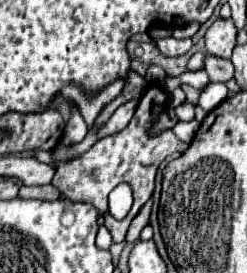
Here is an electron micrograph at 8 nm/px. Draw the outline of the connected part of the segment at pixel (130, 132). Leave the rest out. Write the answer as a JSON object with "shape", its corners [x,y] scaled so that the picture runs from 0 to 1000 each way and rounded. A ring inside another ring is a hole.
{"shape":[[[607,308],[599,330],[583,337],[551,410],[543,410],[543,432],[526,440],[526,454],[494,484],[405,505],[348,564],[300,579],[291,608],[231,608],[223,619],[206,674],[243,696],[243,711],[259,725],[275,725],[291,740],[356,740],[389,769],[405,769],[413,791],[421,791],[421,828],[453,857],[453,886],[502,886],[502,864],[510,864],[510,842],[518,842],[534,799],[559,784],[559,769],[615,718],[623,645],[632,645],[648,593],[672,571],[688,571],[704,557],[745,557],[761,542],[761,527],[721,520],[713,498],[688,476],[607,491],[607,454],[632,447],[632,425],[648,425],[648,410],[672,403],[672,381],[680,381],[680,344],[656,330],[656,315]],[[486,667],[518,667],[534,681],[543,747],[534,747],[534,769],[518,777],[518,791],[502,806],[462,806],[437,784],[437,711]]]}

